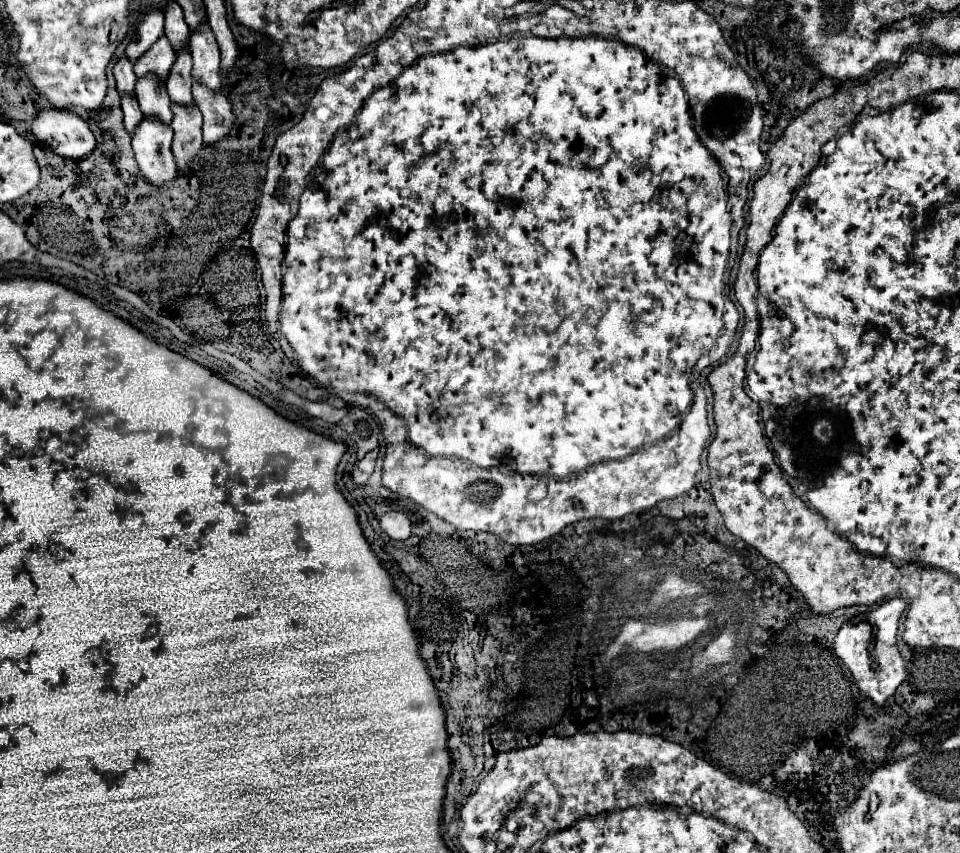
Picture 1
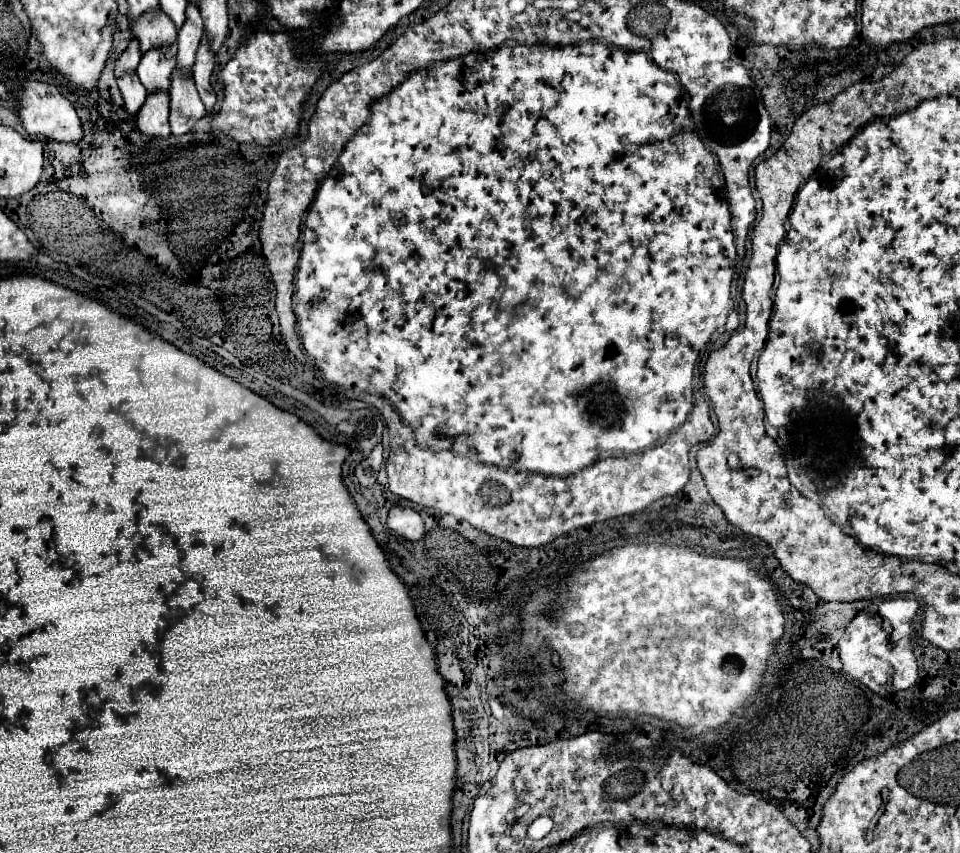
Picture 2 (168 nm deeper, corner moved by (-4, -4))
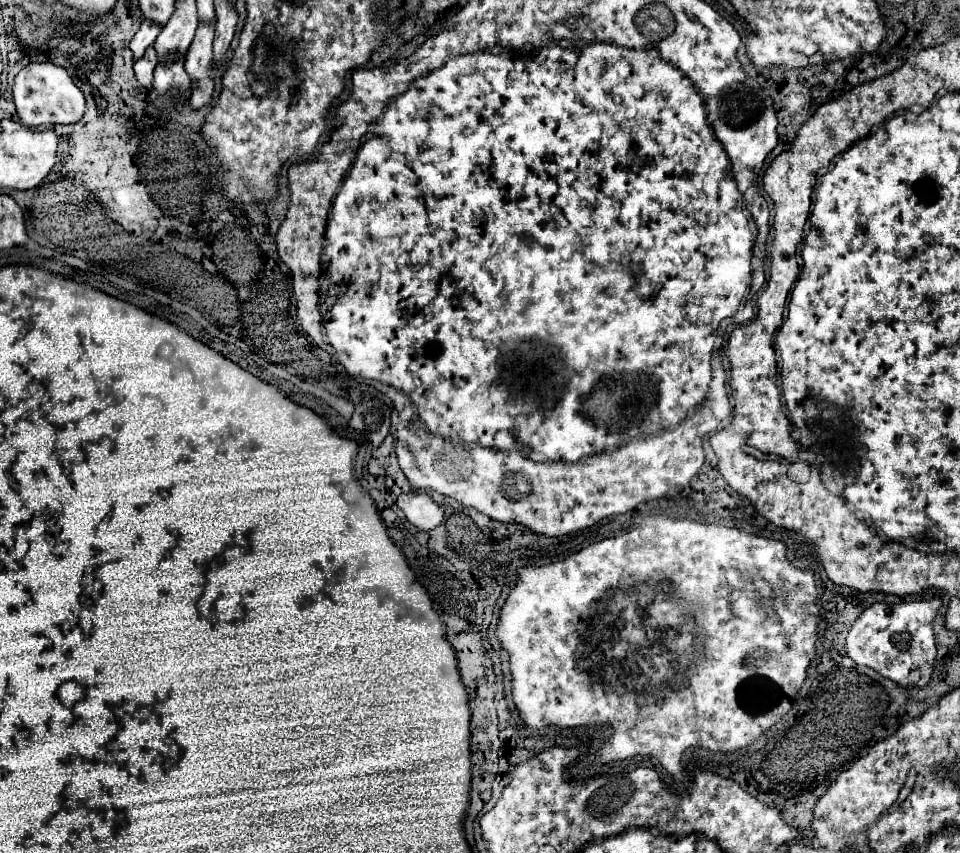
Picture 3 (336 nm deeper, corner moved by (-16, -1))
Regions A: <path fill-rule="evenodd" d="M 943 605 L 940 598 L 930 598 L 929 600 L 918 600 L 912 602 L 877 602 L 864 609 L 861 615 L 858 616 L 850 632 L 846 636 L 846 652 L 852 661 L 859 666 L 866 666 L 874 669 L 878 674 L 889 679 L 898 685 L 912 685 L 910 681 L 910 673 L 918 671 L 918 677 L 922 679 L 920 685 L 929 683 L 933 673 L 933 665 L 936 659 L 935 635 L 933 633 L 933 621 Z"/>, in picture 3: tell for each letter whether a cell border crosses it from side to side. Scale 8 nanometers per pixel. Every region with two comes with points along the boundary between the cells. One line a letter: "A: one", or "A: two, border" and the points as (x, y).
A: one

